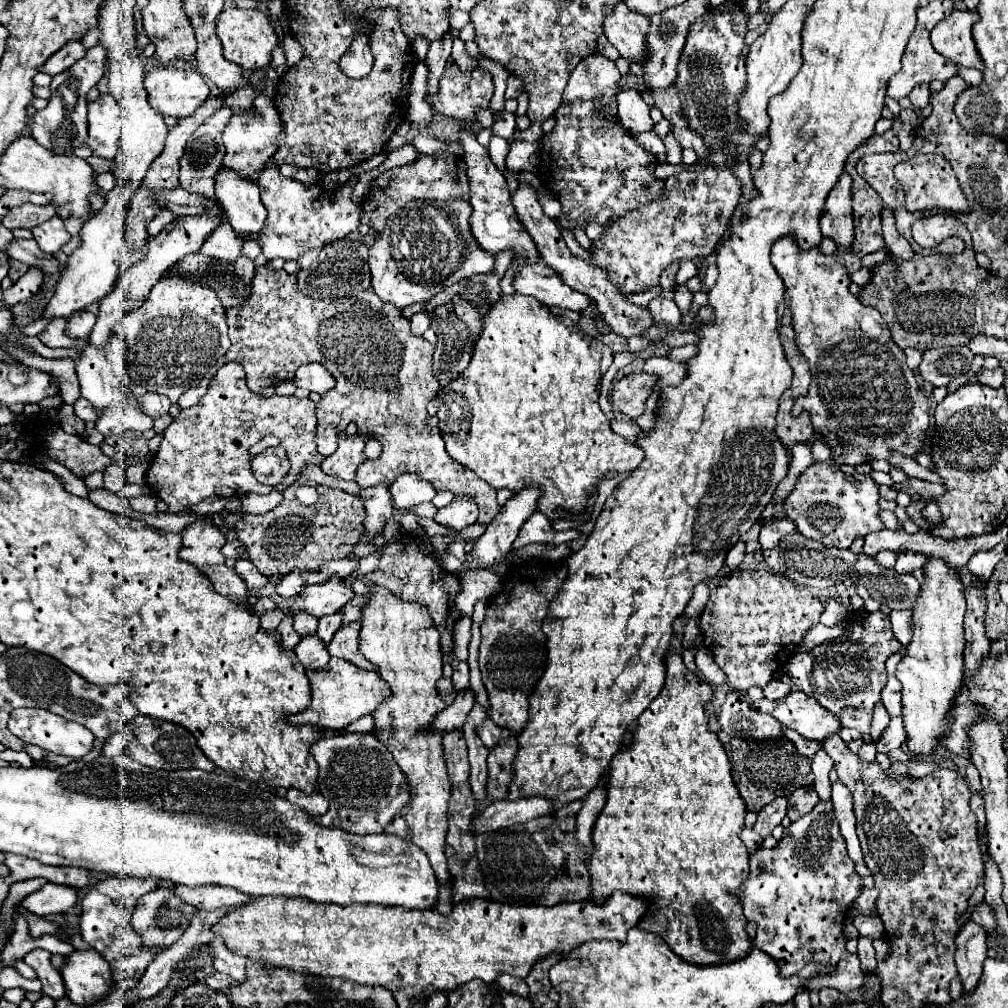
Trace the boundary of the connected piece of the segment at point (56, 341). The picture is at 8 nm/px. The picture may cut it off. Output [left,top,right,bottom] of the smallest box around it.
[38,318,76,348]

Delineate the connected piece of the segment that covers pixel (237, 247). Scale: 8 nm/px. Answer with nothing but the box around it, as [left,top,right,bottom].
[200,220,242,262]

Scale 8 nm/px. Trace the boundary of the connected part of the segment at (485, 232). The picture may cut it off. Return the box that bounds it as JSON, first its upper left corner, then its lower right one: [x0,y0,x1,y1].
[460,130,540,264]

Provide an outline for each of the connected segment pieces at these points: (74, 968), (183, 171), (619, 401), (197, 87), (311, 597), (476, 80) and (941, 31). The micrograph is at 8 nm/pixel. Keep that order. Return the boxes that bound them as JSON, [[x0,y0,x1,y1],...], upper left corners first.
[[62,950,112,1006],[180,106,232,198],[612,372,656,418],[144,68,210,118],[290,574,354,618],[432,64,494,124],[930,10,984,70]]

